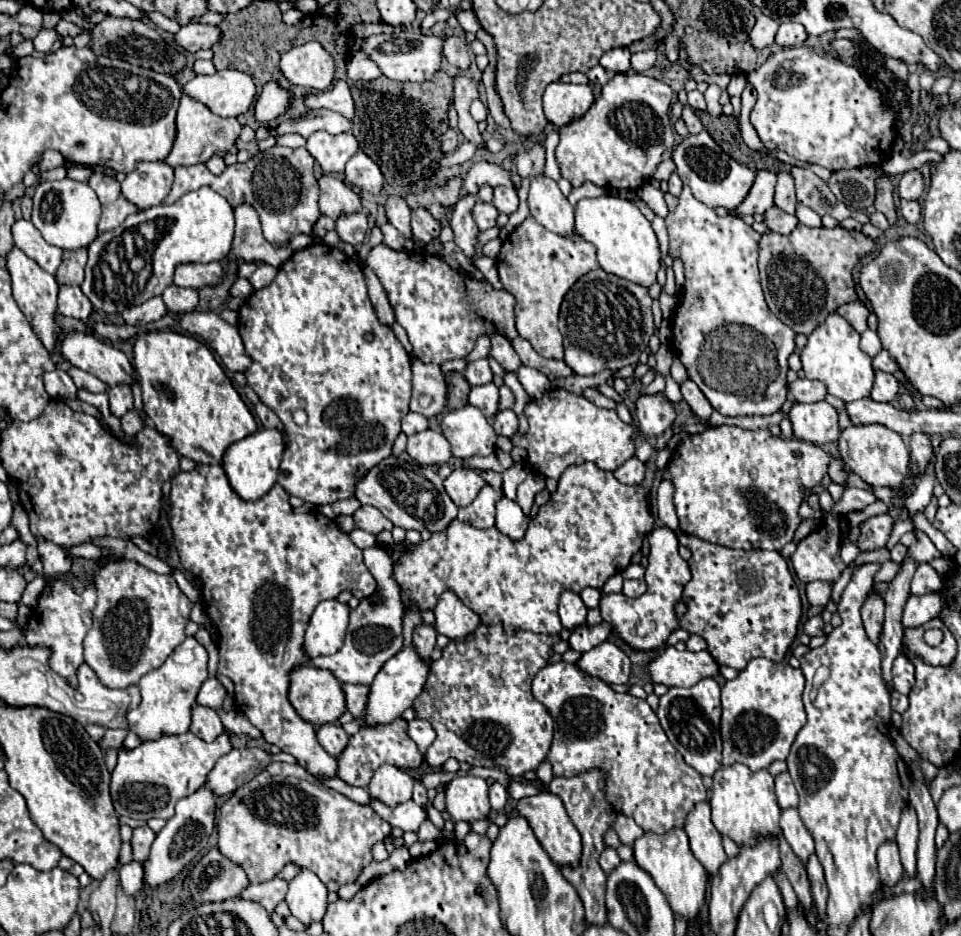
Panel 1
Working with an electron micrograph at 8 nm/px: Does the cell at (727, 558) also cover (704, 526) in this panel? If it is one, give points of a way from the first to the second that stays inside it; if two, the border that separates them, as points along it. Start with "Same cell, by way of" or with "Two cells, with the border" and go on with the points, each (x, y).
Two cells, with the border (673, 502), (679, 519), (679, 526), (681, 526), (683, 532), (698, 536), (703, 540), (708, 540), (725, 548), (766, 550)

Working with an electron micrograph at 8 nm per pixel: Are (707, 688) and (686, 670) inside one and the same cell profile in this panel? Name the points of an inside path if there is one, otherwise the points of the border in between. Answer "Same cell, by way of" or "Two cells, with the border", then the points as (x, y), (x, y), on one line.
Two cells, with the border (669, 688), (690, 688), (691, 686), (697, 684), (697, 682), (699, 682), (699, 680), (702, 680), (703, 678), (713, 677)

